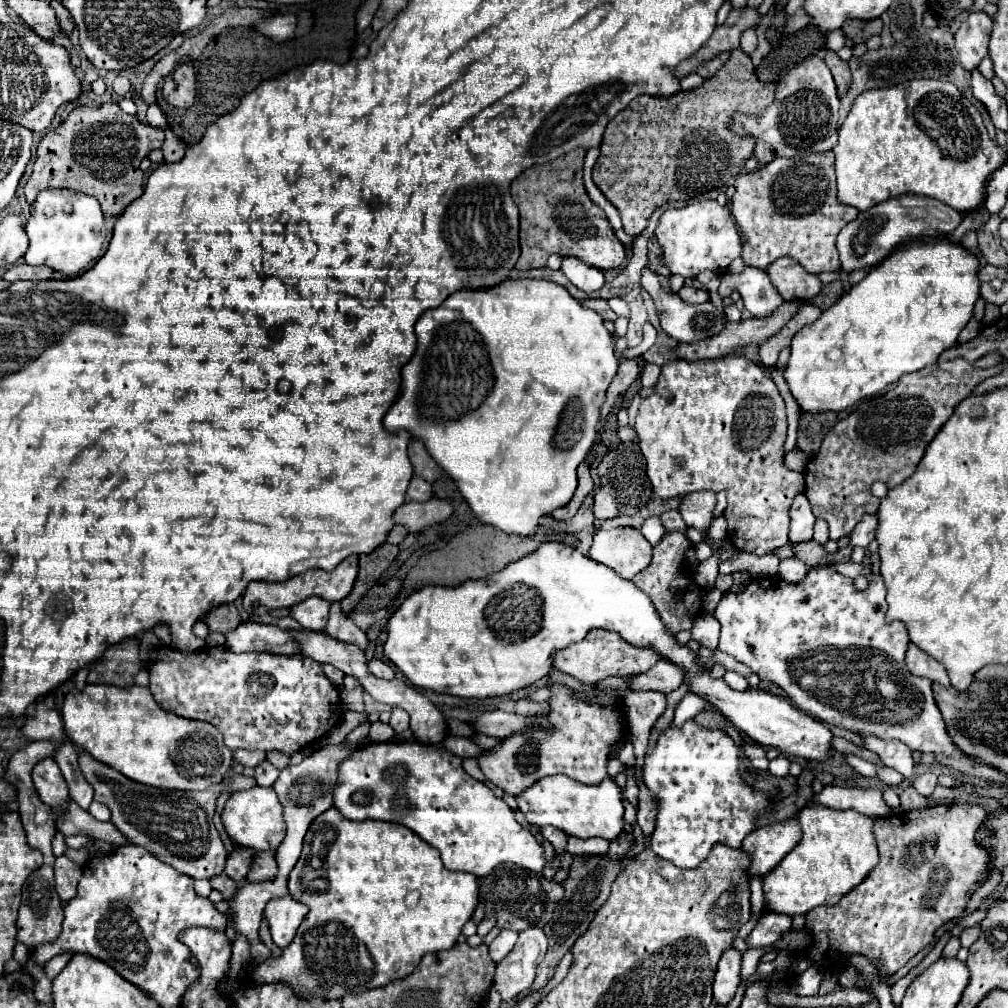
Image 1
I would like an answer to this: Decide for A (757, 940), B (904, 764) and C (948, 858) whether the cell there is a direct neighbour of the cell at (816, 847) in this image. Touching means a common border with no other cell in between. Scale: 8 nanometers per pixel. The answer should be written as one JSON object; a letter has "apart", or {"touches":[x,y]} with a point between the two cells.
{"A":{"touches":[779,912]},"B":"apart","C":{"touches":[862,881]}}

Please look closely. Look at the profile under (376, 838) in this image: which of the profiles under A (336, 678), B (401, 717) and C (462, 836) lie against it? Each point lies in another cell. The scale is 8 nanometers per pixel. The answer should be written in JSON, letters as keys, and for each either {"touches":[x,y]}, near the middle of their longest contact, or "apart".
{"A":"apart","B":"apart","C":{"touches":[413,833]}}

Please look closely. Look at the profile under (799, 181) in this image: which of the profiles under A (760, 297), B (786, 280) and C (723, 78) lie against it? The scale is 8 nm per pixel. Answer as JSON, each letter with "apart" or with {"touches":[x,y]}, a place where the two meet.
{"A":{"touches":[756,267]},"B":{"touches":[793,259]},"C":{"touches":[737,176]}}

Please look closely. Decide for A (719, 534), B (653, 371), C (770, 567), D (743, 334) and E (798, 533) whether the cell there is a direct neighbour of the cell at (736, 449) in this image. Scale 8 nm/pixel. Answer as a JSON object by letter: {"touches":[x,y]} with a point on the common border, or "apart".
{"A":{"touches":[727,526]},"B":{"touches":[657,378]},"C":{"touches":[753,554]},"D":{"touches":[704,358]},"E":{"touches":[789,514]}}

